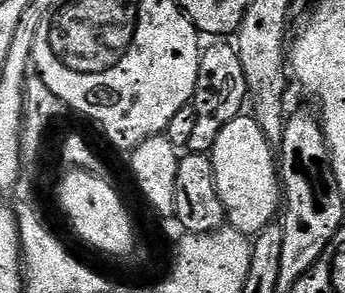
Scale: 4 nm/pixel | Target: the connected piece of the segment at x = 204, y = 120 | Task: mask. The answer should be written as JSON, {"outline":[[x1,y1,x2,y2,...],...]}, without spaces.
{"outline":[[227,41,212,43,215,43,212,47,204,46,199,56,199,80,193,100,197,109,197,122,193,125,193,134,189,136,186,148,193,155,210,153,221,129,225,129,225,125,229,125,229,121,233,121,238,115,244,114,243,102,246,104,249,99,245,72,236,48]]}

